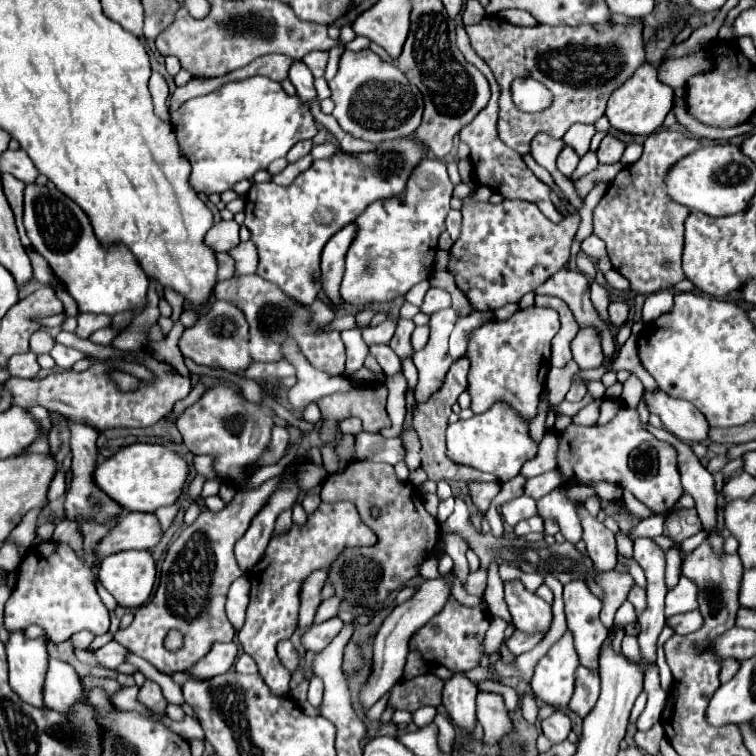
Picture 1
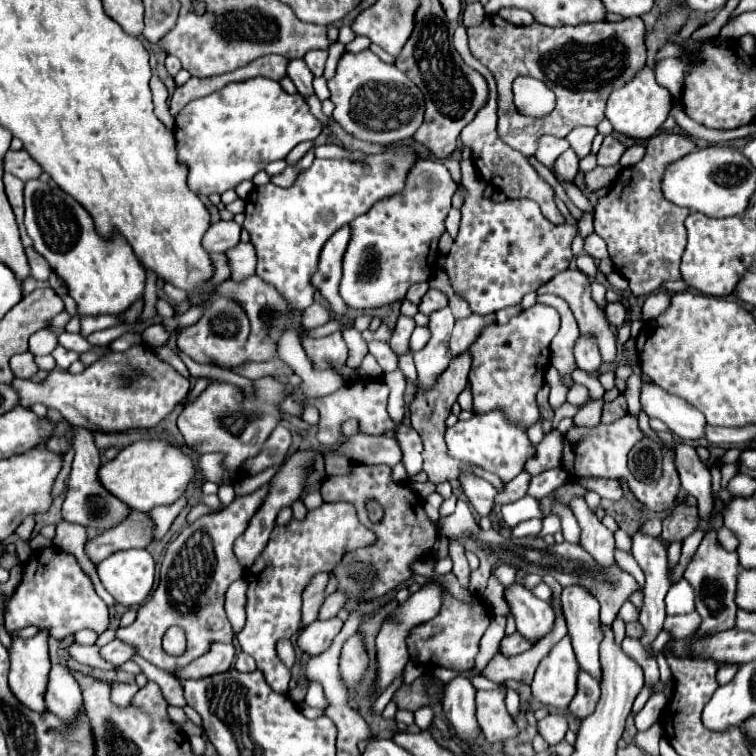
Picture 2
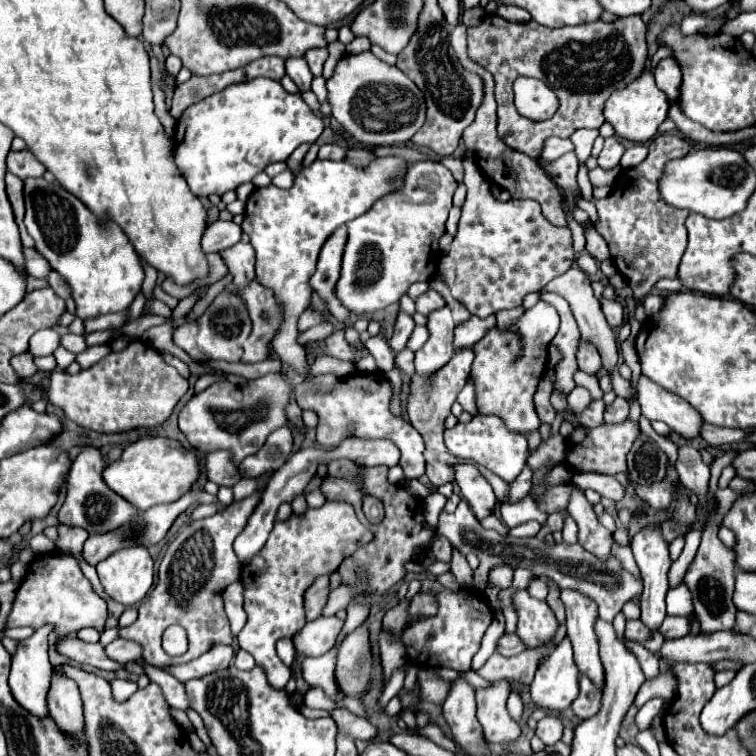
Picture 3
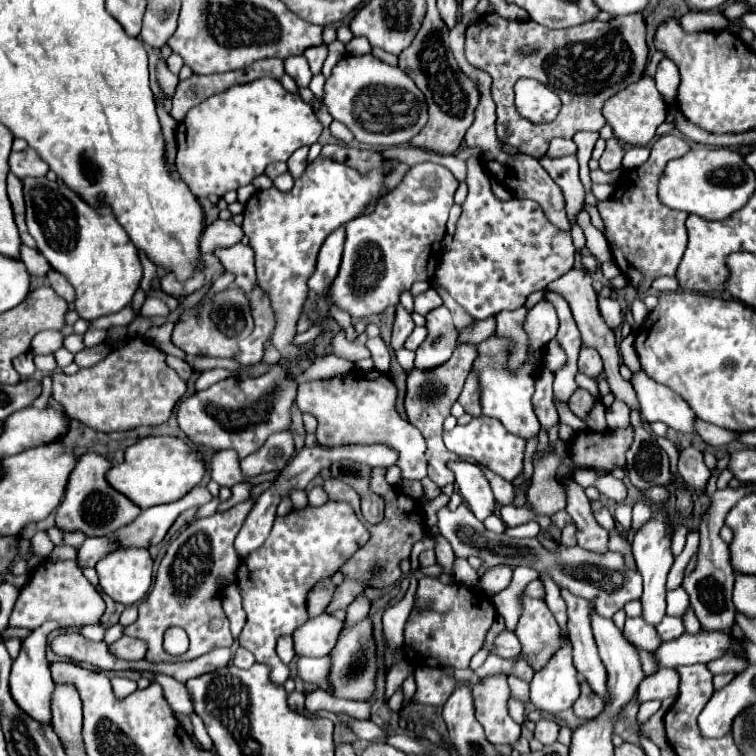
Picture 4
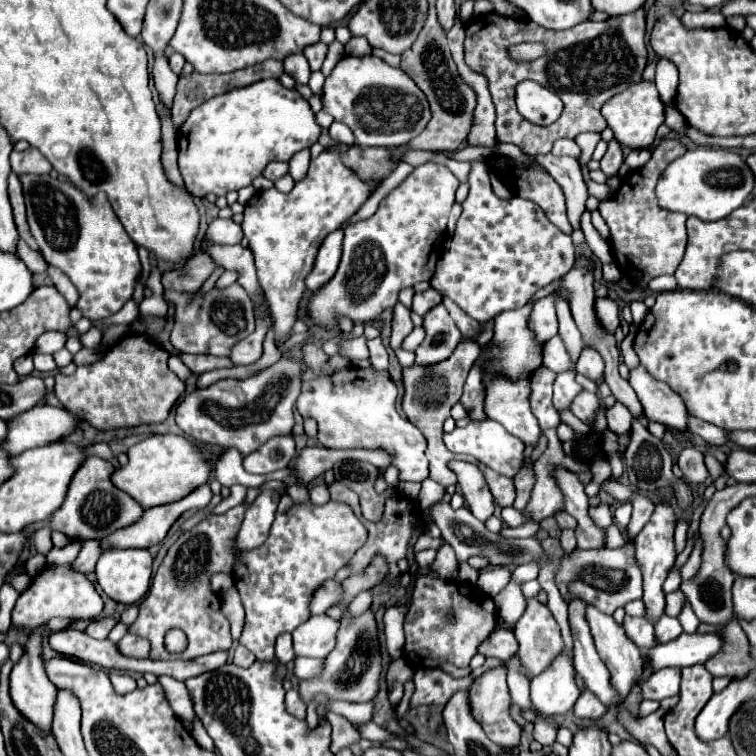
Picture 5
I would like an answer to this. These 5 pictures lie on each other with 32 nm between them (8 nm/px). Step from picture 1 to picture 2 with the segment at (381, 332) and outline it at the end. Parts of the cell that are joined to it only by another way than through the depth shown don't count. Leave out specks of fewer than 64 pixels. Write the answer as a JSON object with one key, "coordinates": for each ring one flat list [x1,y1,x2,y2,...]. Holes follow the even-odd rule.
{"coordinates":[[382,323,376,331,369,331,369,329,366,329,365,331,363,331,362,337,366,342,369,342,372,340,388,342,388,340,392,336,392,333,393,333,393,330,388,328,386,324]]}

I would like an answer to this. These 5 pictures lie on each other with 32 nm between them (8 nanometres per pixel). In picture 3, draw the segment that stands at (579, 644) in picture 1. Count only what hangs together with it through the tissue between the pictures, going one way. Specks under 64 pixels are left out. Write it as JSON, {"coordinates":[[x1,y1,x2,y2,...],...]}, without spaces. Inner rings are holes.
{"coordinates":[[562,590,560,594,566,606,566,628,568,638,574,646,574,662,580,674,588,676,592,684,602,692,604,688,604,666,598,656,594,620,598,616,596,602,576,594,574,590]]}

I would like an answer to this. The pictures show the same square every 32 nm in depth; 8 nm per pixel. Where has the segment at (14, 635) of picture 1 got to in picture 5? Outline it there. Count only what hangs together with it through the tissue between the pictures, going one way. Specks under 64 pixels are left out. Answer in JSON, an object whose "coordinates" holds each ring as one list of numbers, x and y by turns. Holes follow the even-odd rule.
{"coordinates":[[53,618,49,620,42,629,34,631,28,637,26,644,26,652,20,658,18,664,14,664,12,674,10,674,10,698,14,702,14,706,18,708,18,712,32,722,38,730,42,732,52,732,52,720,54,720,54,702,56,702,56,686,52,686,48,674,44,674,44,658,42,658,42,638,50,632,64,629,71,623,66,618]]}

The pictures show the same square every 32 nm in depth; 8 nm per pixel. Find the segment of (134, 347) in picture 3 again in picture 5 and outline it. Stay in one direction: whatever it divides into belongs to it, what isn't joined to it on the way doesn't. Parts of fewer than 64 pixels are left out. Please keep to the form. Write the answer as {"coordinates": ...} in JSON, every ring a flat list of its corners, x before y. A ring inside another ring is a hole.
{"coordinates":[[130,334,100,360,78,366,72,376,56,374,56,396,64,408,78,414,98,430,130,428,164,422,168,410,184,394,184,382,168,368,170,354,144,334]]}

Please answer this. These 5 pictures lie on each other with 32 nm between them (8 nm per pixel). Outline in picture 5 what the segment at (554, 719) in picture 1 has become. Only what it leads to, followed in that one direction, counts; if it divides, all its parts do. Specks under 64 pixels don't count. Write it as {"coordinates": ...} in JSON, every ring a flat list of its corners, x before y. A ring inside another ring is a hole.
{"coordinates":[[536,722,534,724,534,732,532,732,534,740,540,744,554,744,556,742,556,730,544,722]]}

